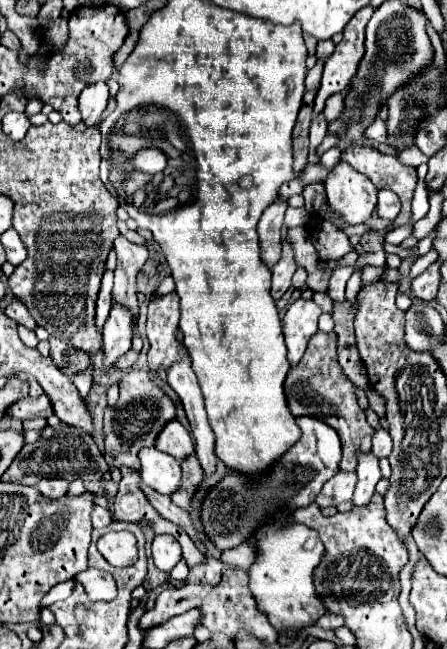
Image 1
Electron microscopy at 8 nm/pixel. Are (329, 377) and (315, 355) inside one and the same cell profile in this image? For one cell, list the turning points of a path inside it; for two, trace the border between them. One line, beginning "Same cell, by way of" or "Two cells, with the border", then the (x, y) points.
Same cell, by way of (319, 364)

